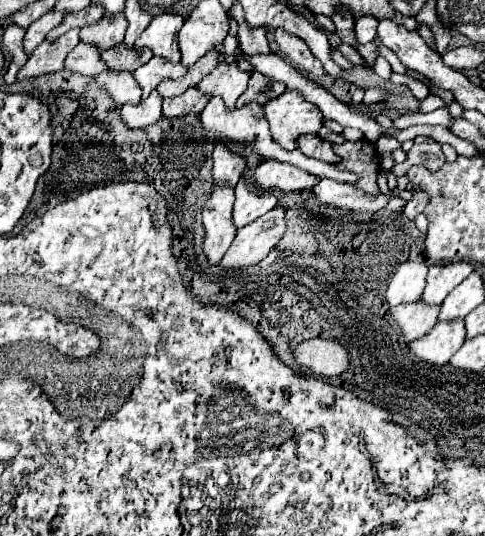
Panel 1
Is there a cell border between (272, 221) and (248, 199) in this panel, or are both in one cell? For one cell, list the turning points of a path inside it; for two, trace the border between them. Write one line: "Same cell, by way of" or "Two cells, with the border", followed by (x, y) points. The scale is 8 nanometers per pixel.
Two cells, with the border (238, 229), (248, 226), (251, 222), (264, 216), (278, 205)

